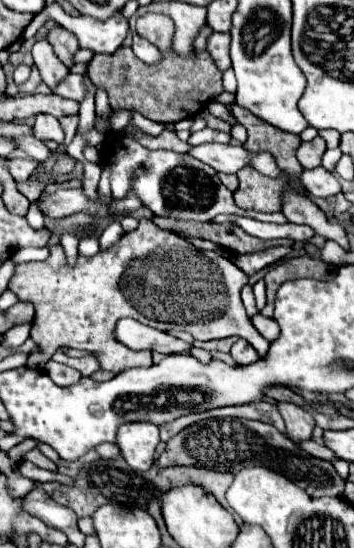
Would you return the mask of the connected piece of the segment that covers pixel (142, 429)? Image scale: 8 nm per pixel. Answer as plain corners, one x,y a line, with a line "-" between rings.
126,423
118,429
116,445
134,471
148,471
154,465
158,443
160,435
154,423

